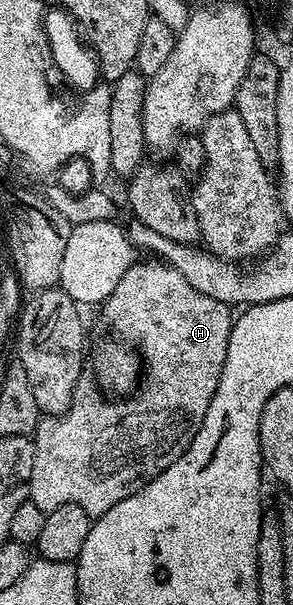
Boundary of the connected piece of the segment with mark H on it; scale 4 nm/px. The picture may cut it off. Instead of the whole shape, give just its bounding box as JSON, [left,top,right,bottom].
[27,261,233,517]

